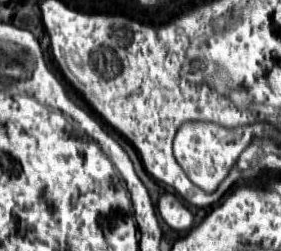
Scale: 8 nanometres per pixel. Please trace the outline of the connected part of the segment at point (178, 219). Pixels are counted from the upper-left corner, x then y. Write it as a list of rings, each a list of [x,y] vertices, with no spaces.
[[[170,192],[162,194],[158,198],[158,212],[162,216],[162,220],[172,228],[172,230],[190,230],[194,216],[192,212]]]

